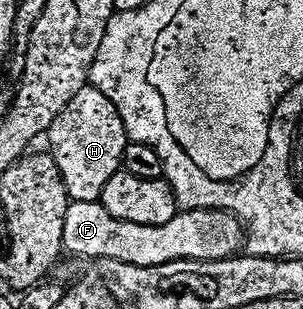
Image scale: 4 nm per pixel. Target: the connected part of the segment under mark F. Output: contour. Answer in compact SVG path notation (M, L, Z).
M98 201L68 202L65 213L63 249L68 256L84 255L87 259L111 259L112 264L148 267L178 259L229 259L240 254L244 247L244 224L231 211L221 211L218 207L176 210L173 221L165 221L165 225L121 221Z

